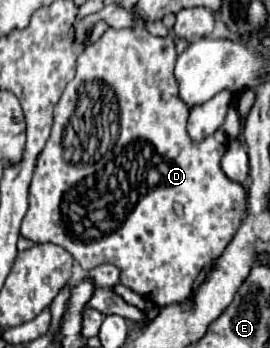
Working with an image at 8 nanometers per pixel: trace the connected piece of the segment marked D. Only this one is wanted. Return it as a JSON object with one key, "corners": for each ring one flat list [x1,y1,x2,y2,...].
{"corners":[[132,26,124,30,114,30,108,28,100,40,94,44,86,46,84,52,76,60,76,76,68,82,66,90,62,92,60,102,54,108,54,124,50,138,44,146,44,150,38,156,38,164,30,182,28,190,28,212,24,216,24,226,22,226,22,236,30,238,32,242,52,242,56,246,62,246,66,252,72,254,72,258,84,268,90,270,92,266,100,264,114,264,120,270,120,282,140,296,148,298,152,304,158,308,164,308,172,302,180,302,188,298,194,280,198,274,212,262,216,260,226,244,232,240,236,230,240,228,240,222,244,218,246,210,246,190,242,184,232,182,220,168,220,160,226,152,228,138,222,130,216,130,216,134,204,138,204,142,194,144,188,134,186,134,186,120,188,120,188,106,180,102,178,90,176,90,176,78,174,78,174,64,176,64,176,48,174,40,170,36,152,36,148,30,142,26]]}

